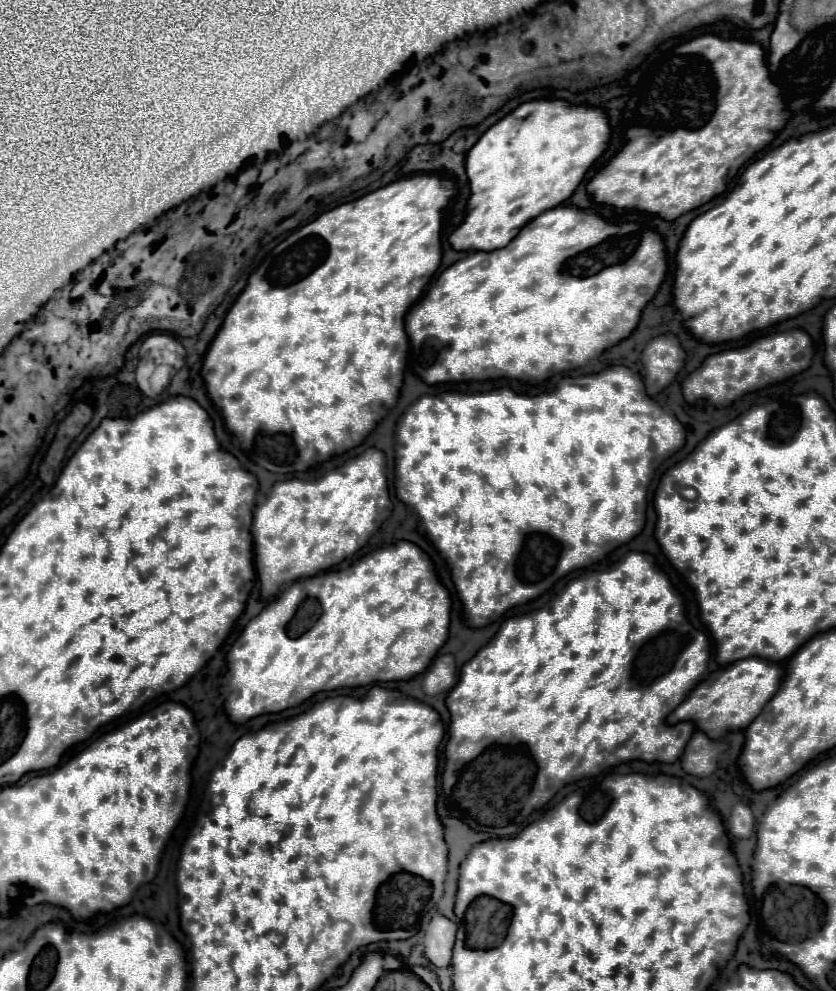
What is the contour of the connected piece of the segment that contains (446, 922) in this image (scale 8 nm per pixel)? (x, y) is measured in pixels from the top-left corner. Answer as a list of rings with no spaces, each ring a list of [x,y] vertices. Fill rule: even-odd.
[[[442,915],[432,917],[424,935],[424,957],[436,969],[450,965],[454,935],[456,935],[456,925],[450,919]]]

